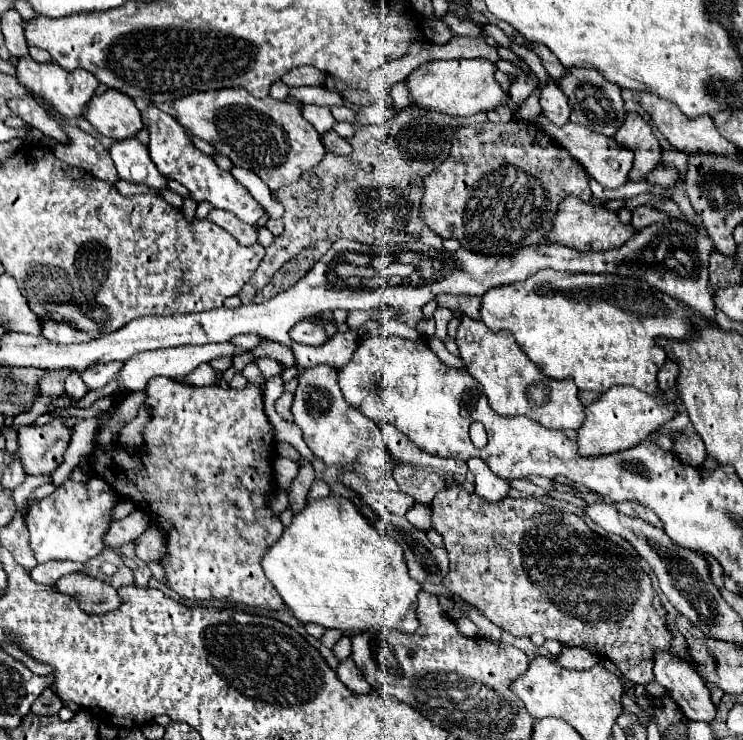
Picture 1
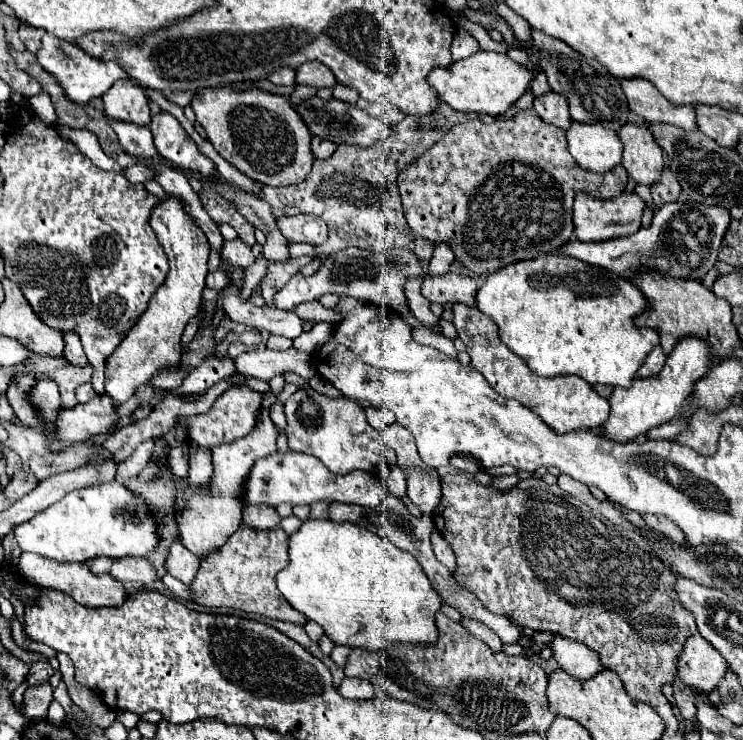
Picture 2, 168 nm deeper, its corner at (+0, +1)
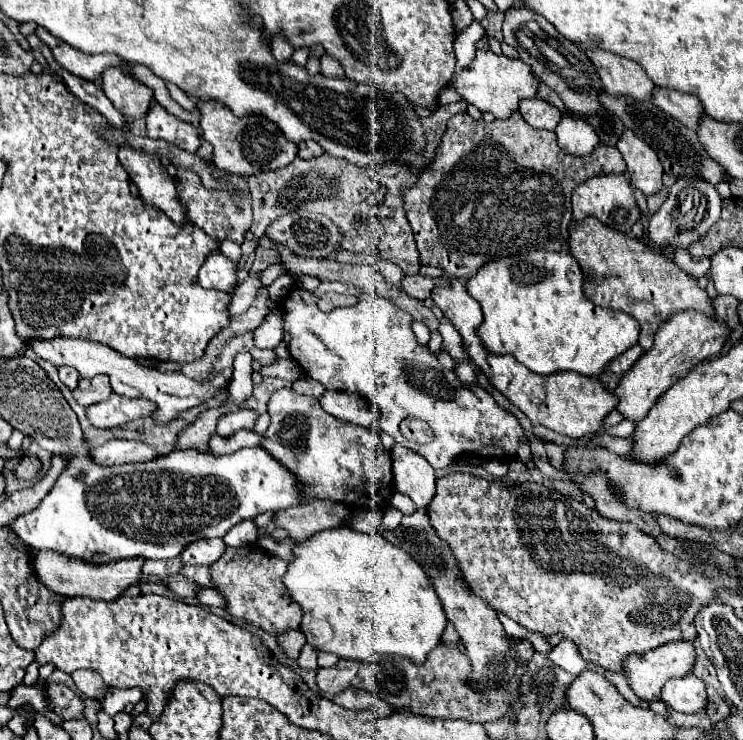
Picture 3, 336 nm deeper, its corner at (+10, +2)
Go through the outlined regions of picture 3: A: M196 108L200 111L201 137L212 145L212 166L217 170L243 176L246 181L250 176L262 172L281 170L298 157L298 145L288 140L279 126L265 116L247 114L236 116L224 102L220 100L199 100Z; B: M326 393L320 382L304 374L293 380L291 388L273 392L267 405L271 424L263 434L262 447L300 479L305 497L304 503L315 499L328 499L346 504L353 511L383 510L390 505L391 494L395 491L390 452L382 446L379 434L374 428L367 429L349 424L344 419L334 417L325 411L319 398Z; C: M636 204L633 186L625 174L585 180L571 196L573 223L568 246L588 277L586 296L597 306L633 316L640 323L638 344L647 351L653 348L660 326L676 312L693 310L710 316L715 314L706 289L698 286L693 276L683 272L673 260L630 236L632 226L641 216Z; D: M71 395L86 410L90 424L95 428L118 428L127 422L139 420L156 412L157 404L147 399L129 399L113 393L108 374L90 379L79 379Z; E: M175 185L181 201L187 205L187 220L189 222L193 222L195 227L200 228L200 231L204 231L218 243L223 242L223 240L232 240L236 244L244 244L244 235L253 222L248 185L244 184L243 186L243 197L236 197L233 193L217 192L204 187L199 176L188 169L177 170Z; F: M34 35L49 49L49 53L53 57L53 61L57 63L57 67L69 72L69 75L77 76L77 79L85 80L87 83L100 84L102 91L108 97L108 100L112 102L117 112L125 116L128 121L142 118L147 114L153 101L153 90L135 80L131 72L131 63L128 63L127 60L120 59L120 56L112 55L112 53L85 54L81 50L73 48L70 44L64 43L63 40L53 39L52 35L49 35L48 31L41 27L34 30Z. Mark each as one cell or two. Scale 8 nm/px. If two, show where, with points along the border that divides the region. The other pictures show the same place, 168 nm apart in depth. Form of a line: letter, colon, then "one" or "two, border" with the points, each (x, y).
A: one
B: two, border (290, 389), (304, 394), (318, 399)
C: two, border (573, 222), (580, 222), (584, 218), (592, 216), (614, 230), (629, 234)
D: two, border (112, 392), (106, 399), (91, 403), (85, 408)
E: one
F: two, border (134, 79), (117, 68), (108, 68), (101, 75), (100, 83)

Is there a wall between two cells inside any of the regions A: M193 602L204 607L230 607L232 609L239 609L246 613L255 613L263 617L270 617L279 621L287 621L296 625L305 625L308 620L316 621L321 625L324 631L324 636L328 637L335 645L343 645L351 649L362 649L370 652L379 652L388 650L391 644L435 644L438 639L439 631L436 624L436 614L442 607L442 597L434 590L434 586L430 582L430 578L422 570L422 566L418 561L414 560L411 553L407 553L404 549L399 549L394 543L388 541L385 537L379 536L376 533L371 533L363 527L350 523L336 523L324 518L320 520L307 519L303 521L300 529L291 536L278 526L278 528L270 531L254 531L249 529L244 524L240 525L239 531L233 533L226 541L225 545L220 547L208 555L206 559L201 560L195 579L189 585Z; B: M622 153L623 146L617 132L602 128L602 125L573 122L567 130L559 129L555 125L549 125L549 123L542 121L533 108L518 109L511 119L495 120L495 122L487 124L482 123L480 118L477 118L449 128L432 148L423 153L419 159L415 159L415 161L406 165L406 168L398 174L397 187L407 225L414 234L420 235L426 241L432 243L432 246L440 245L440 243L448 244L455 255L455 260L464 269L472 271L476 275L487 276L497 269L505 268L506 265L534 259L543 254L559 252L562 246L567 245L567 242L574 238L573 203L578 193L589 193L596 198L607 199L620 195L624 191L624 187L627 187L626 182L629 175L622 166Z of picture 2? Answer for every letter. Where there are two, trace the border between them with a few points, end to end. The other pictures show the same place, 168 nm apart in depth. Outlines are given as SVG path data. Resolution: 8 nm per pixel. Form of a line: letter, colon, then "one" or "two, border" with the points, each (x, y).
A: two, border (289, 536), (287, 548), (289, 560), (276, 575), (276, 586), (283, 597), (308, 619)
B: two, border (566, 130), (566, 148), (570, 155), (584, 168), (603, 172), (610, 170), (620, 162)

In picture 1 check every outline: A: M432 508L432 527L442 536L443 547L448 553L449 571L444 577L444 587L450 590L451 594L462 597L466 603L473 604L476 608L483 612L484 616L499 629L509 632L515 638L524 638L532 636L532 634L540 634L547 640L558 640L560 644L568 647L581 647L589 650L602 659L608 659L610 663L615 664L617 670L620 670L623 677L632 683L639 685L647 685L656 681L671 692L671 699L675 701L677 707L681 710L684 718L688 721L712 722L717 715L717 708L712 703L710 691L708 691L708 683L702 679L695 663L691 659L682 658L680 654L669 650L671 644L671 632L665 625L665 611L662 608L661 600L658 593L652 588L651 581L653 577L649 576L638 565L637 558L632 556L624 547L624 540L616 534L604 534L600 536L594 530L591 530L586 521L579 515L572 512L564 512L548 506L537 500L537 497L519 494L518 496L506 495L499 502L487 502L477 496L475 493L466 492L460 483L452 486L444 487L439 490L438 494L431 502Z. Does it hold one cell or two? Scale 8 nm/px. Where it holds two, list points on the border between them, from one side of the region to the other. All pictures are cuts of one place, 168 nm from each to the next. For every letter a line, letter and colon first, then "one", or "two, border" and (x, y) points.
A: two, border (668, 649), (656, 648), (652, 652), (652, 672), (655, 680)

